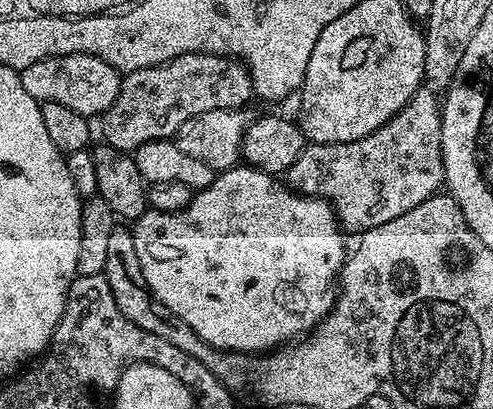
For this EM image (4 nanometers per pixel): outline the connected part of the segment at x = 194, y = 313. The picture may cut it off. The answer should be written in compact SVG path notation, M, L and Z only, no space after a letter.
M235 166L226 172L217 173L213 182L208 187L195 191L190 205L181 208L179 212L146 211L142 217L133 221L132 231L136 242L136 258L140 258L140 270L150 293L160 302L164 302L164 306L168 306L168 310L172 310L176 318L188 322L188 326L196 330L196 334L209 348L218 348L222 352L266 354L313 332L318 323L334 308L336 281L348 255L348 247L342 241L343 229L329 202L319 200L316 196L301 195L283 183L277 175L261 172L253 166Z

